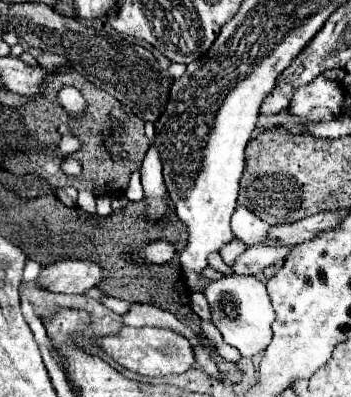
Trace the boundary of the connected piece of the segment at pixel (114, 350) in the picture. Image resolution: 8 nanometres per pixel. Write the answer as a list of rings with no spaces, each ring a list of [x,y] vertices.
[[[123,327],[113,335],[105,337],[95,337],[95,347],[103,349],[109,357],[113,357],[115,363],[123,365],[125,369],[147,375],[147,377],[159,377],[159,375],[169,375],[169,373],[185,373],[187,369],[193,367],[195,357],[191,343],[171,331],[171,329],[161,329],[161,327]]]

